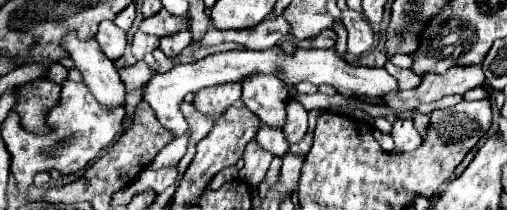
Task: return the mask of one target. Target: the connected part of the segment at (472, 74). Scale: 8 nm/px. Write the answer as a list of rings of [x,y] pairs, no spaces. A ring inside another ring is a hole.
[[[482,63],[476,65],[456,65],[450,67],[446,73],[426,73],[424,81],[410,91],[400,91],[400,101],[392,101],[392,109],[408,111],[418,107],[420,103],[438,101],[446,95],[464,95],[466,91],[480,87],[484,81]]]

